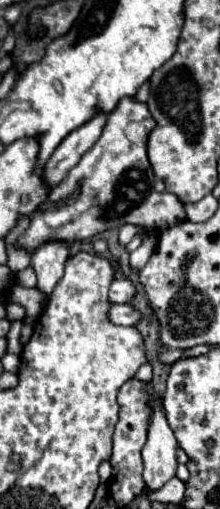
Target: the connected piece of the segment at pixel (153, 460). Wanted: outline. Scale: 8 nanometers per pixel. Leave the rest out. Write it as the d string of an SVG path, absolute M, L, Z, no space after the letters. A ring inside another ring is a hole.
M151 400L151 422L149 422L149 434L147 444L143 448L143 480L147 492L157 492L163 488L177 472L177 440L173 436L173 430L169 428L163 408L157 406Z

